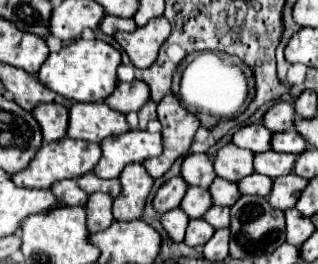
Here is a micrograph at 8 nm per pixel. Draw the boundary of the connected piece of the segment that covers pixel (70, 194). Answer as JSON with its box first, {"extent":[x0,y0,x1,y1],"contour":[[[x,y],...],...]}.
{"extent":[50,180,88,206],"contour":[[[60,180],[60,184],[52,184],[50,190],[64,206],[84,206],[88,200],[88,194],[78,190],[76,180]]]}

